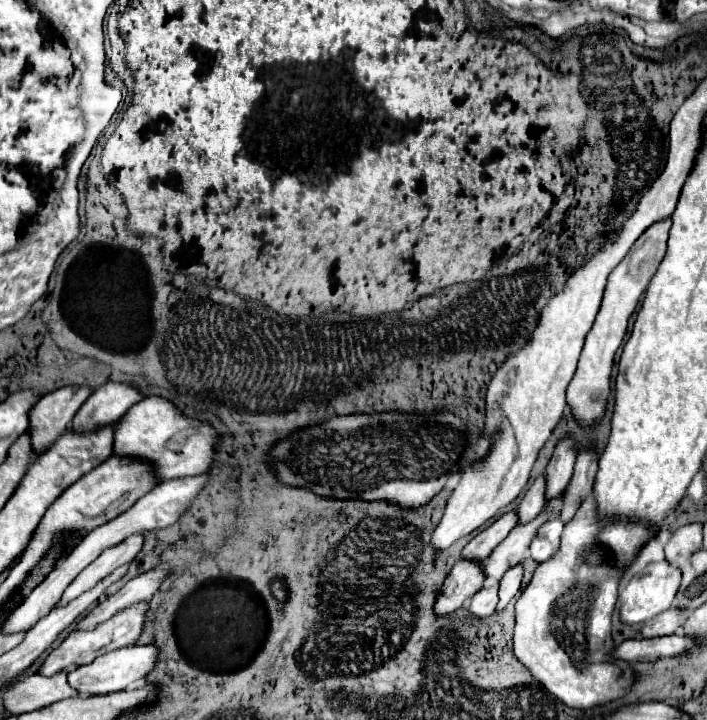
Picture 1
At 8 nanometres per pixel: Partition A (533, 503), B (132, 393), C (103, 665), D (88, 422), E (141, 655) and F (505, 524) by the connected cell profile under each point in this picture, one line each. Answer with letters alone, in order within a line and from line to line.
A
B D
C E
F

